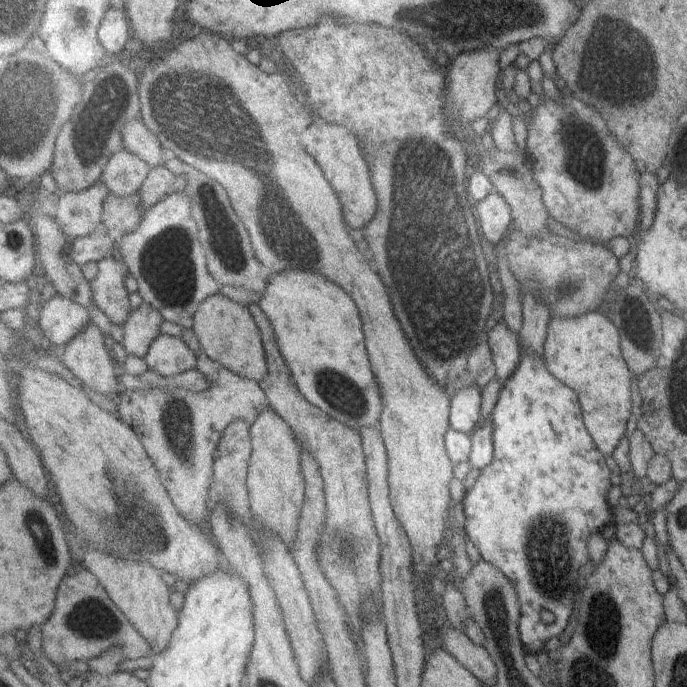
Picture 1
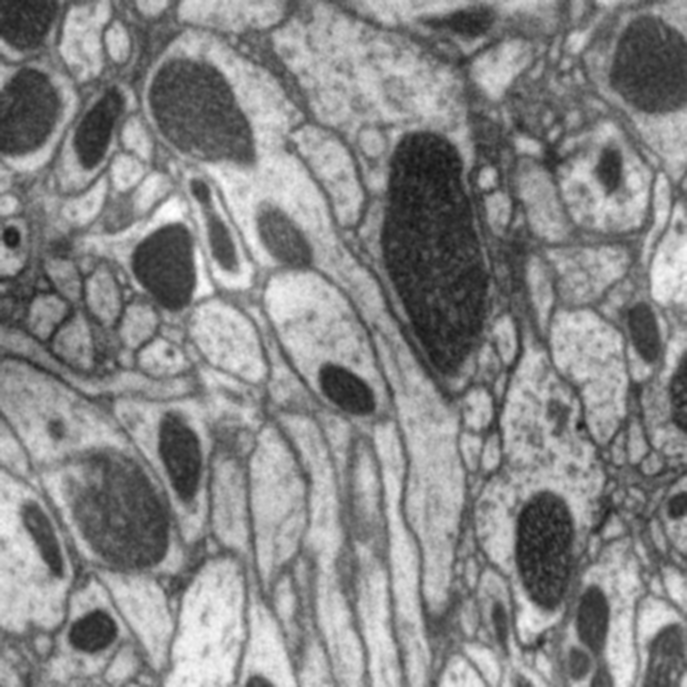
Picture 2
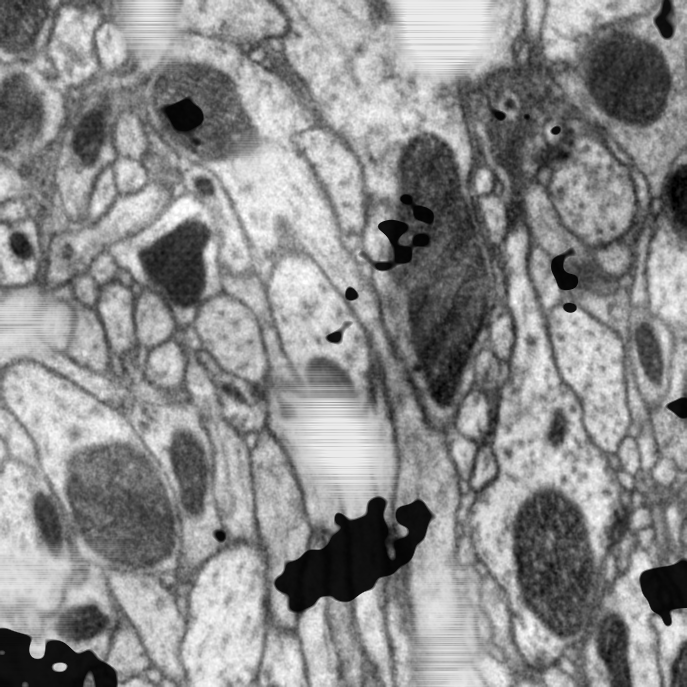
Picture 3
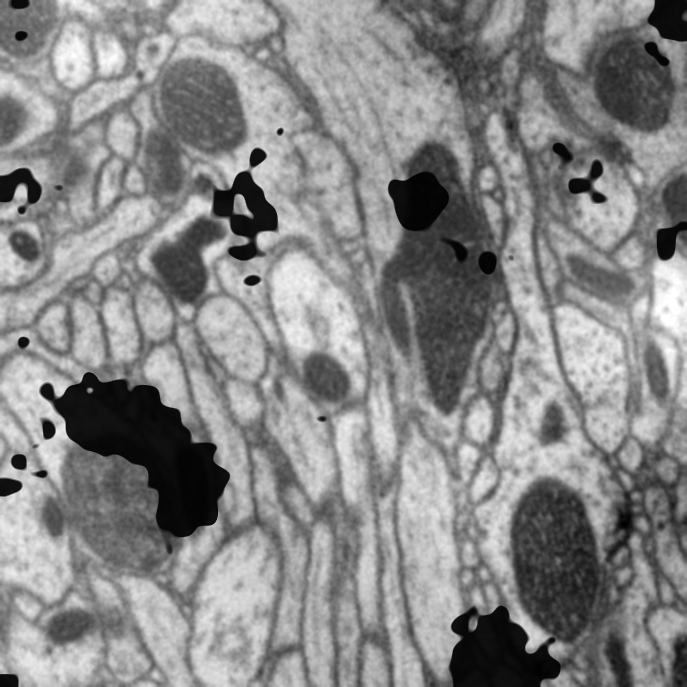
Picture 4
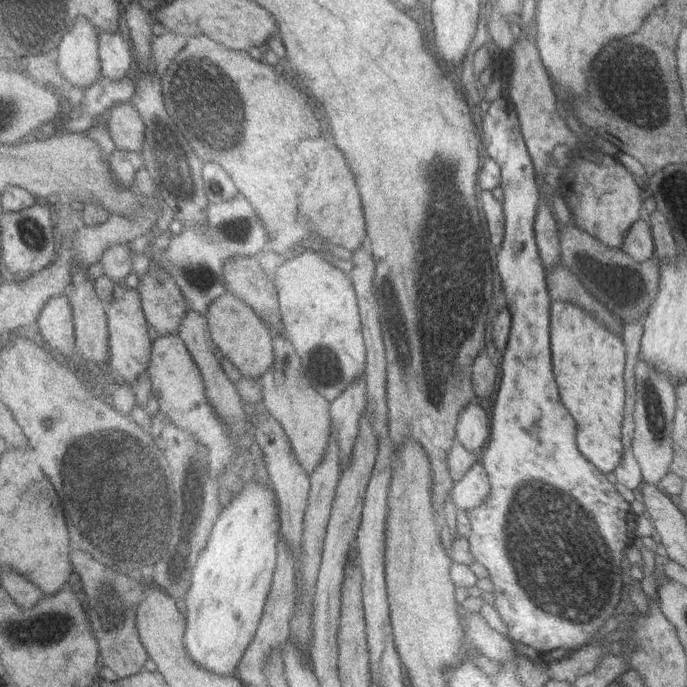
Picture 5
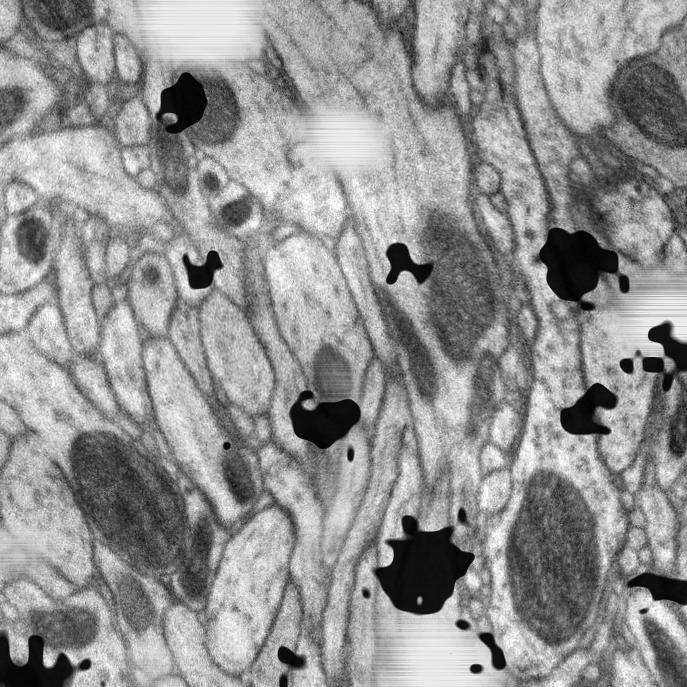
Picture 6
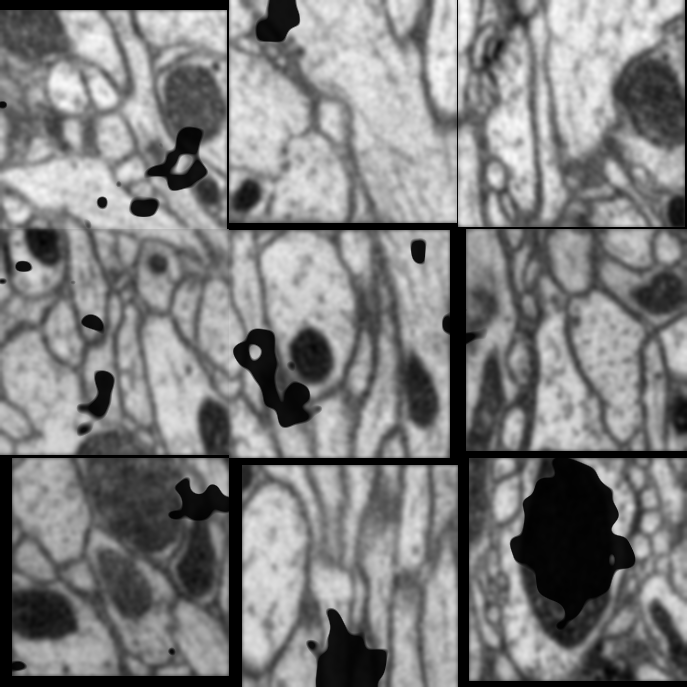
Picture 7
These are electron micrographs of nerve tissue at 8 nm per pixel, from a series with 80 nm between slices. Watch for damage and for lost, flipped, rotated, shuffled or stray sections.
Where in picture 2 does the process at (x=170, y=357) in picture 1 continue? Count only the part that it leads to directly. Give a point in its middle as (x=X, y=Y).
(x=160, y=360)

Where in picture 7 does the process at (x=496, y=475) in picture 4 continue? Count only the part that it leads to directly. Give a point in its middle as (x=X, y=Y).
(x=507, y=505)

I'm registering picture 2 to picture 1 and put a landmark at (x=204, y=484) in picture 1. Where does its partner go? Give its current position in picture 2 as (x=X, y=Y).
(x=199, y=484)

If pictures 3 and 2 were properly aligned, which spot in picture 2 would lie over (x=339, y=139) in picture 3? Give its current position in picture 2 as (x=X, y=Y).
(x=332, y=137)

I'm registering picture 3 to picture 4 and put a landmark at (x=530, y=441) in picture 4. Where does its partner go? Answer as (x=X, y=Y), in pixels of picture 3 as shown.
(x=530, y=441)

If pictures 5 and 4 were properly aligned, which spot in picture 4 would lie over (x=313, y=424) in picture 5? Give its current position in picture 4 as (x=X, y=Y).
(x=317, y=439)

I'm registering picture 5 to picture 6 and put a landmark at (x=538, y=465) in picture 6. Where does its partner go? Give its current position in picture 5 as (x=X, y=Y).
(x=518, y=468)

